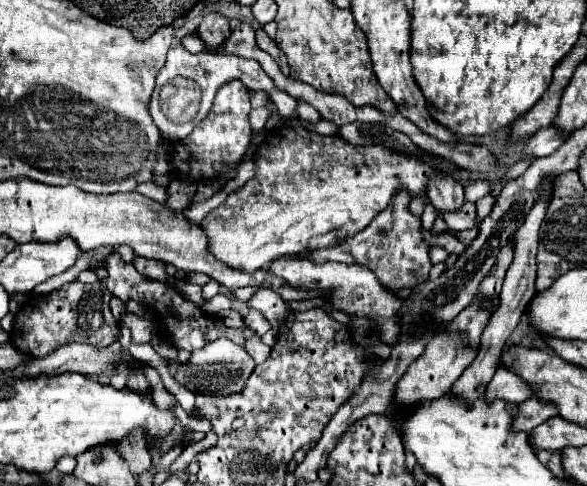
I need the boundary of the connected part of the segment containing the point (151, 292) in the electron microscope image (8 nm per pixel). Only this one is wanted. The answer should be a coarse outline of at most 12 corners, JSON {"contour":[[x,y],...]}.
{"contour":[[118,252],[106,258],[114,296],[160,312],[178,350],[200,350],[240,330],[206,318],[172,284],[142,276]]}

